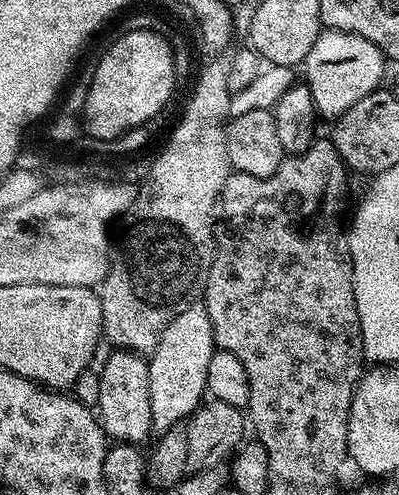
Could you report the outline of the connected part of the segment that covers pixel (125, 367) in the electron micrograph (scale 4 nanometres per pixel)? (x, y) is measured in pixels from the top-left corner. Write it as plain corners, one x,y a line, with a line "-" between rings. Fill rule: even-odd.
116,348
100,370
100,391
96,394
98,421
113,443
144,444
153,433
150,412
150,376
145,355
127,348

